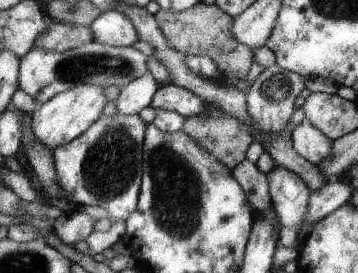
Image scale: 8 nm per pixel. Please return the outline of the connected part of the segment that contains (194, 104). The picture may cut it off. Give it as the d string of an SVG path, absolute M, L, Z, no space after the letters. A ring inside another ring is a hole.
M174 84L160 87L150 101L150 107L164 109L164 111L175 111L187 117L202 115L212 108L211 106L206 107L206 102L201 100L200 96Z

